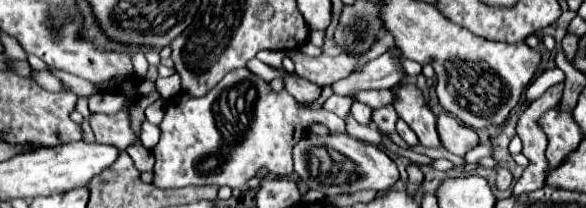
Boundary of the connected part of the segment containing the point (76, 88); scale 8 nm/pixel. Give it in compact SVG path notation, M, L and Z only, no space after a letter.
M53 69L51 73L53 73L53 75L57 75L63 83L67 83L67 85L69 85L69 89L71 89L71 93L75 93L75 95L93 95L93 93L95 93L93 85L91 85L91 83L87 83L85 79L79 79L79 77L71 75L71 73L57 71L57 69Z

